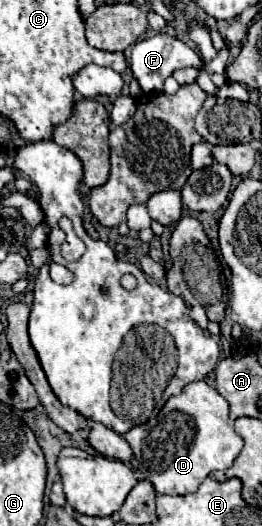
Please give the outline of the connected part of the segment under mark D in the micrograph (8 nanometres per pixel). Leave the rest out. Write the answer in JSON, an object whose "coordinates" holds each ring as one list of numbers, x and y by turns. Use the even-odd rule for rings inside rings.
{"coordinates":[[204,380,190,382,178,396,170,396,156,416,158,424,146,422,134,426,124,434,132,446,138,470,150,480,158,494,190,494,196,492,202,480,216,472,226,470,240,454,244,440,234,432,228,420,228,402]]}

